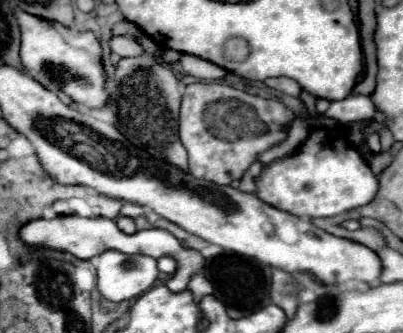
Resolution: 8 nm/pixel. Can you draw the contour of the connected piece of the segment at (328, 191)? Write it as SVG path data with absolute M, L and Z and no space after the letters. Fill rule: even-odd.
M311 129L305 141L301 141L295 153L273 161L263 167L255 179L255 195L275 207L297 217L337 217L345 211L367 205L377 189L379 181L361 153L351 147L341 129Z

